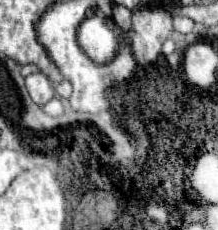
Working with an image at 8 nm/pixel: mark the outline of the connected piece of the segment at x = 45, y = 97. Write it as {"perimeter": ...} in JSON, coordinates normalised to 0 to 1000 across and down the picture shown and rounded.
{"perimeter":[[[161,313],[161,322],[133,322],[115,339],[115,374],[124,374],[124,400],[142,409],[142,435],[170,452],[170,461],[206,461],[243,417],[252,417],[252,383],[243,365],[216,348],[206,322],[188,313]]]}

